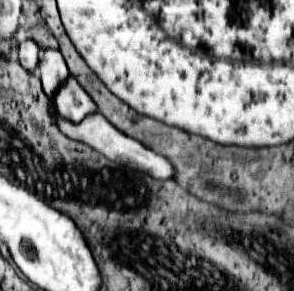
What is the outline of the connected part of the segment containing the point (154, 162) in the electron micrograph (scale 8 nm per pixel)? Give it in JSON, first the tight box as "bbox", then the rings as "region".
{"bbox":[58,114,176,180],"region":[[[102,114],[86,116],[86,120],[82,120],[82,124],[76,124],[76,126],[72,126],[70,122],[64,122],[62,118],[58,118],[58,128],[62,128],[62,132],[66,132],[66,136],[92,146],[94,150],[98,150],[108,160],[112,160],[112,162],[116,162],[120,166],[126,166],[126,168],[150,174],[154,180],[172,180],[172,178],[176,178],[176,168],[170,164],[170,160],[166,156],[160,156],[160,154],[152,152],[150,148],[146,148],[144,144],[140,144],[138,140],[126,136],[118,128],[114,128]]]}

